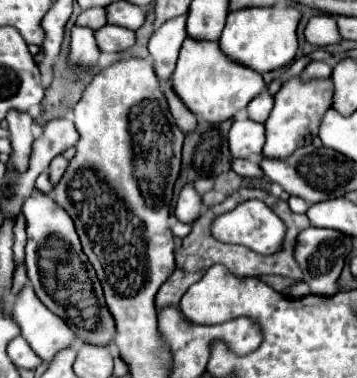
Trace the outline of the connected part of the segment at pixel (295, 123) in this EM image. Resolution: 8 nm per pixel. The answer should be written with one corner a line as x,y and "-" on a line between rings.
294,76
282,84
278,94
274,96
276,104
266,120
266,144
262,154
264,156
290,156
294,148
310,144
318,136
318,126
322,122
324,112
332,106
332,96
334,96
334,84
330,78
312,78
304,80
302,76

